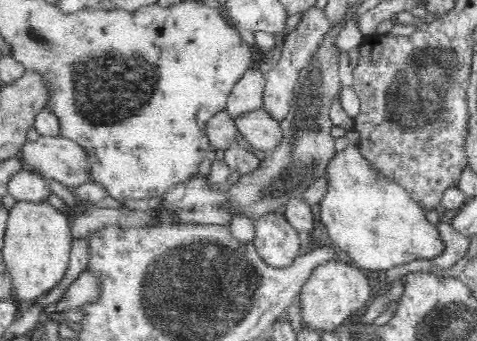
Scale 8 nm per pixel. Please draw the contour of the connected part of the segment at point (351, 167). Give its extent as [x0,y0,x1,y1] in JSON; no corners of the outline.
[320,144,445,272]

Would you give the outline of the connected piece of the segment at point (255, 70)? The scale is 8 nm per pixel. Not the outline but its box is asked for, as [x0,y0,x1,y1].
[227,64,267,119]

